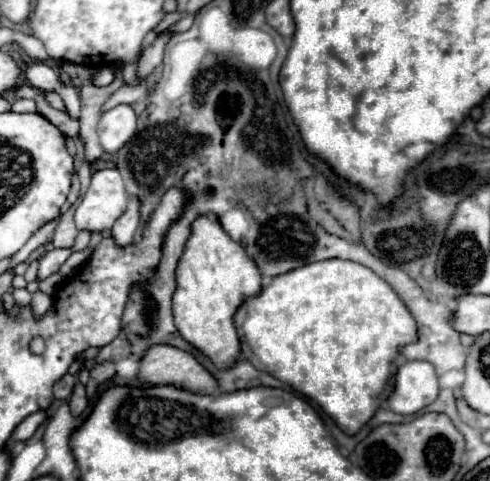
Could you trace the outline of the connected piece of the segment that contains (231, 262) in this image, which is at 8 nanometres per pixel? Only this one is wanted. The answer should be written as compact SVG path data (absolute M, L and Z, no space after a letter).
M197 216L191 224L191 234L183 248L179 264L175 268L175 284L177 286L175 286L171 302L173 302L175 326L181 332L181 336L189 344L199 348L207 358L211 358L215 366L219 366L219 368L233 366L239 360L239 338L237 338L237 330L233 324L235 306L239 306L239 302L243 302L243 298L249 298L251 294L259 294L259 290L263 286L261 274L259 274L255 262L247 256L245 246L241 242L231 240L215 216Z

